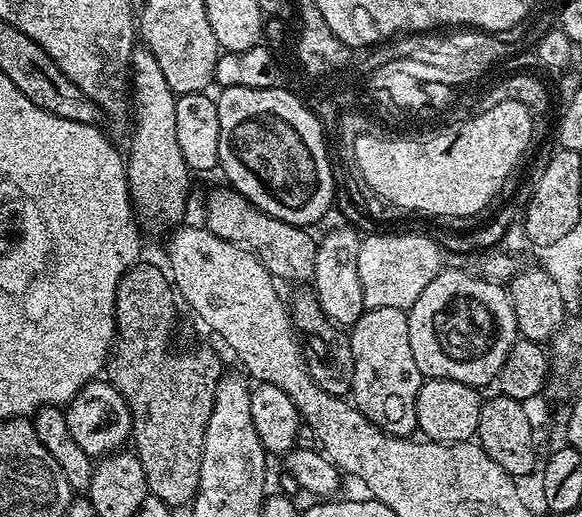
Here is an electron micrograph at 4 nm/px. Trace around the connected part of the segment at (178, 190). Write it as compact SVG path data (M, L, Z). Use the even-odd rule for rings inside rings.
M142 45L136 46L135 50L131 52L131 69L129 72L129 103L130 106L133 108L133 115L135 111L135 136L133 136L131 139L131 156L128 154L125 159L127 165L127 188L129 189L129 193L131 194L131 205L135 208L136 216L138 216L138 218L142 220L144 224L146 224L145 222L147 222L148 225L151 227L167 227L166 229L171 229L174 228L176 225L182 224L184 222L183 214L185 214L187 211L187 198L189 198L191 195L191 179L193 179L193 172L191 172L191 170L188 169L188 167L185 165L185 157L181 157L181 148L177 146L177 109L175 108L176 98L177 96L175 96L175 94L173 93L173 89L169 89L169 81L165 81L165 76L161 73L161 65L157 65L157 57L153 57L153 53L147 47Z

